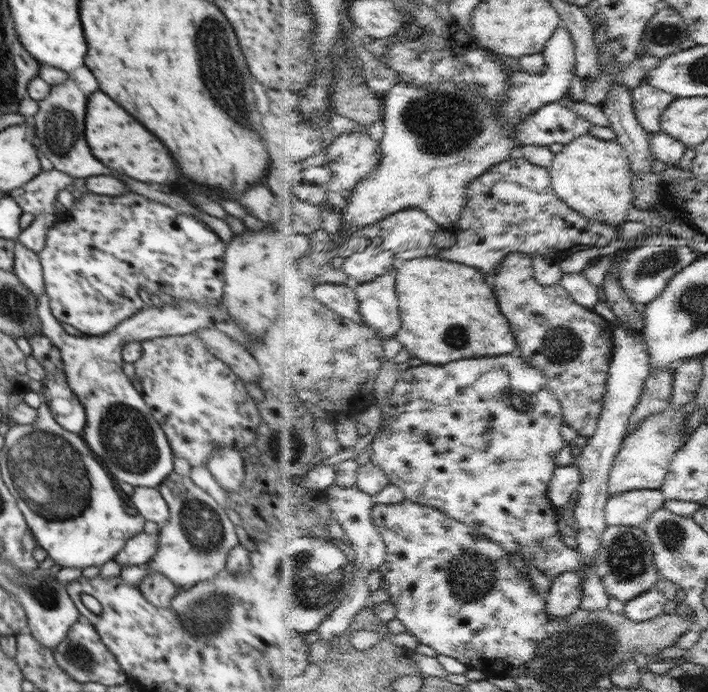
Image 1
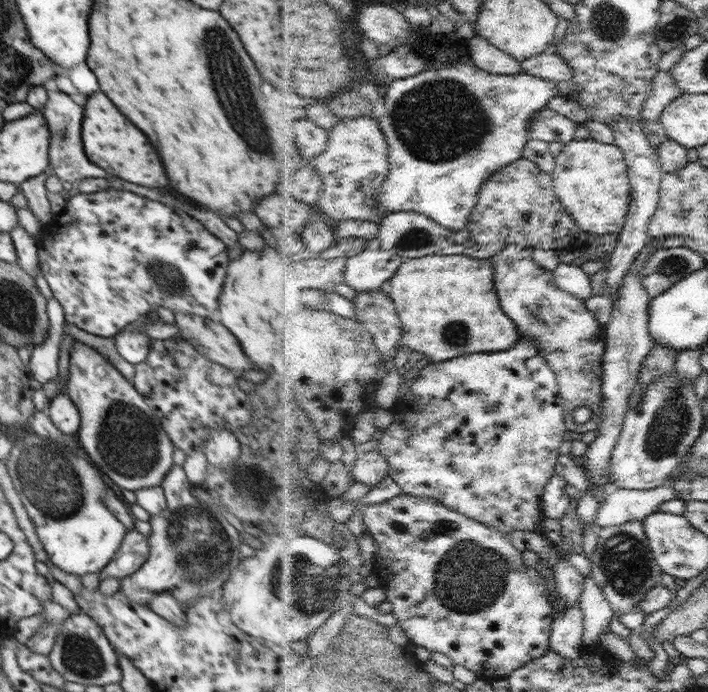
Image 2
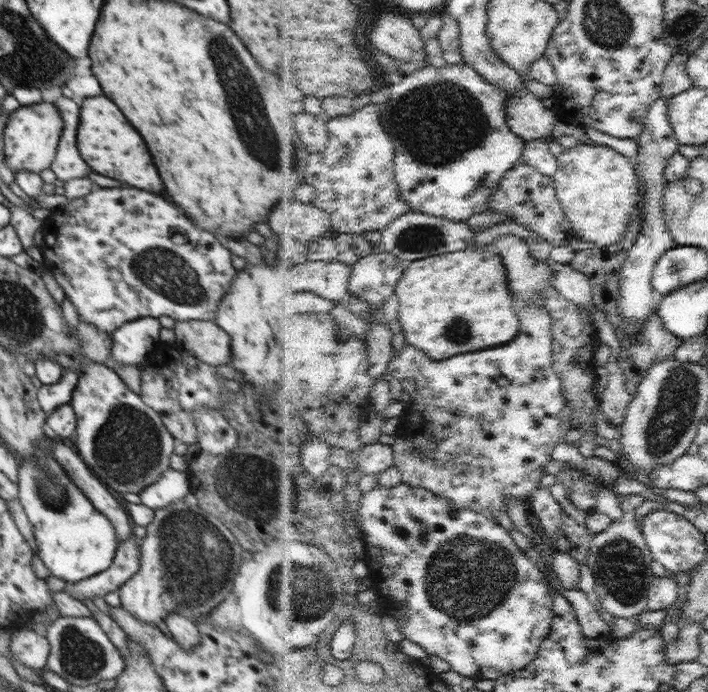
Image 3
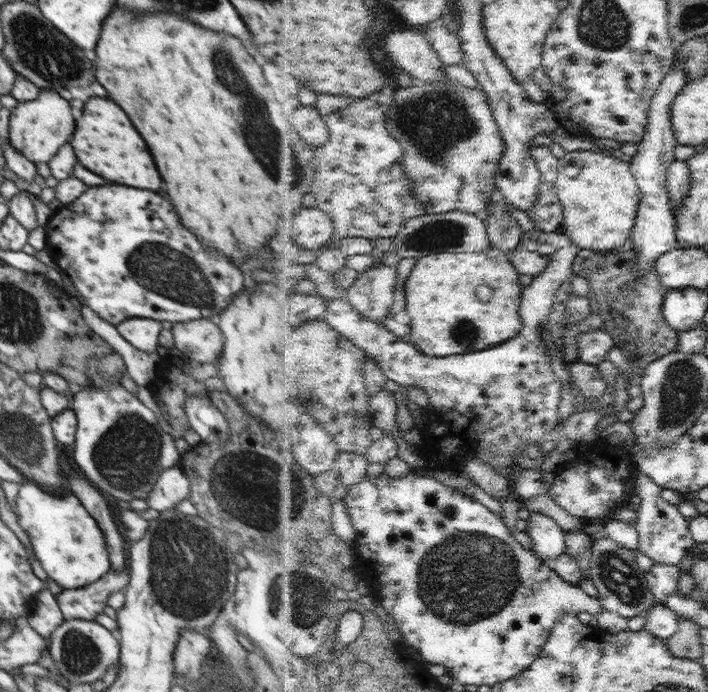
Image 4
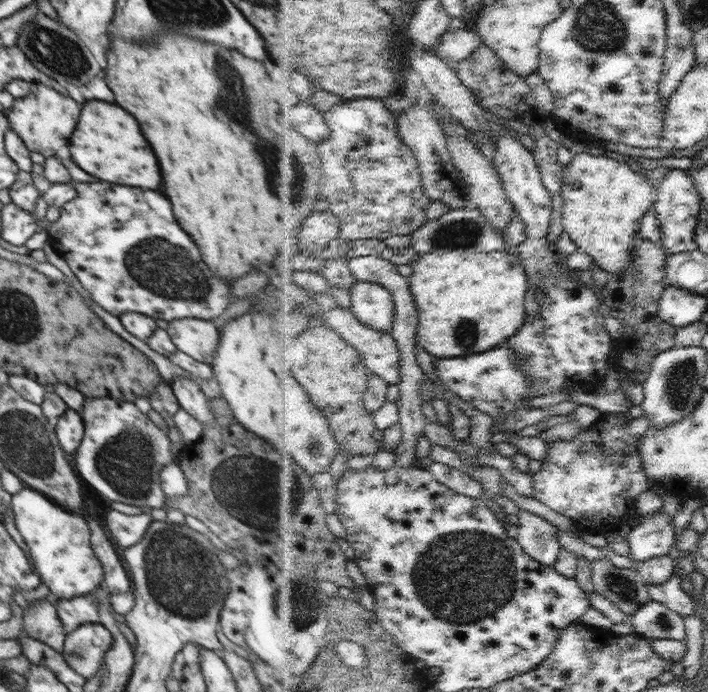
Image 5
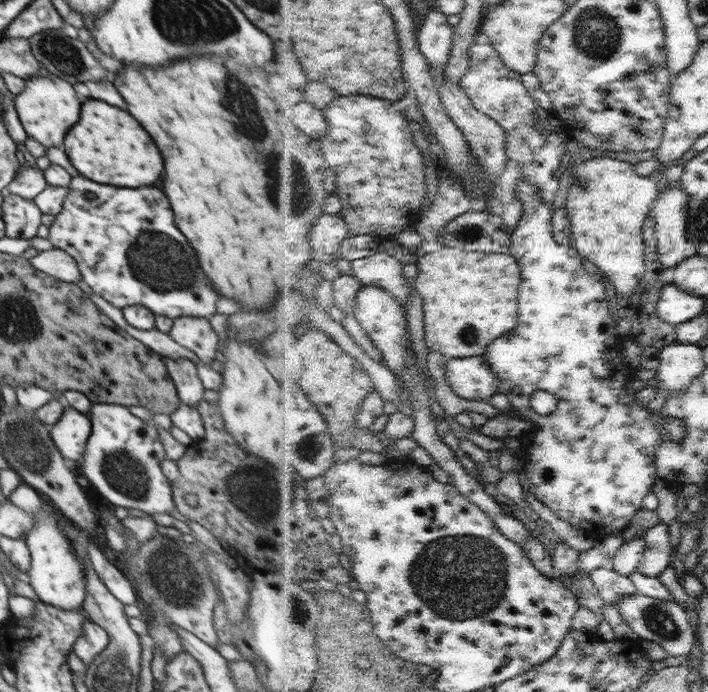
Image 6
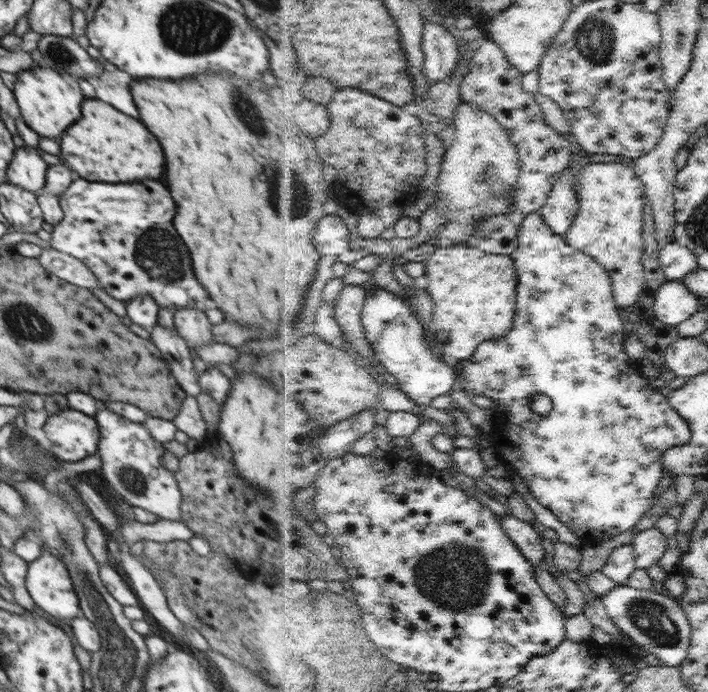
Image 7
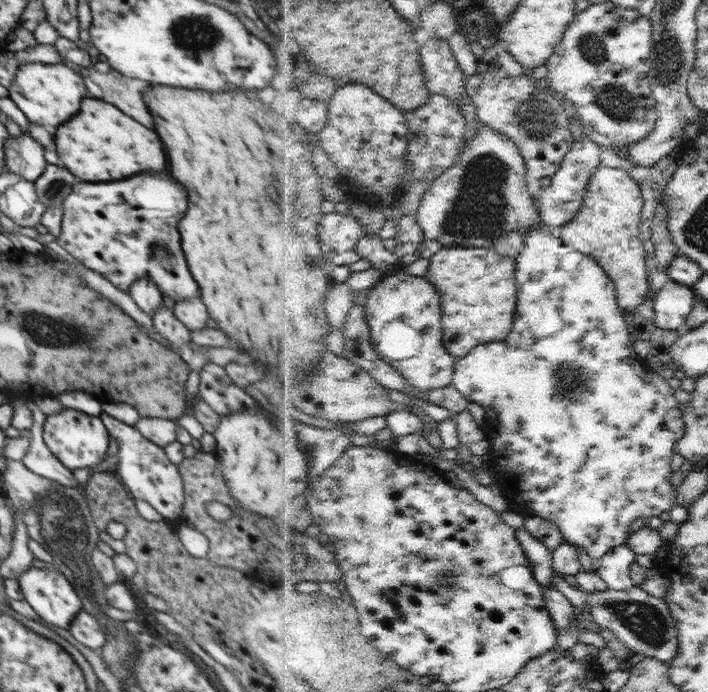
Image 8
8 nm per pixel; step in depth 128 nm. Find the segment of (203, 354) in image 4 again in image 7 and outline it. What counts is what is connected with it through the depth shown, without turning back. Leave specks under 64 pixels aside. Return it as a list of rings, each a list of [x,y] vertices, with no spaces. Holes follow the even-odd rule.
[[[184,308],[174,313],[174,324],[178,334],[186,340],[189,347],[204,346],[214,341],[213,325],[208,320],[205,310]]]

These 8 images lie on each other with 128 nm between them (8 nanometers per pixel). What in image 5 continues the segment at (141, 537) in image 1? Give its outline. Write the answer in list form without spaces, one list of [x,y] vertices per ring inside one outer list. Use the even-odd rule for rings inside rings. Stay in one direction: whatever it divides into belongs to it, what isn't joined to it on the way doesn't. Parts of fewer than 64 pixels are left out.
[[[94,593],[59,599],[55,603],[55,607],[56,613],[58,613],[60,621],[62,621],[62,627],[64,627],[64,636],[80,625],[98,623],[100,620],[98,606],[100,606],[100,601],[98,601],[98,597]]]

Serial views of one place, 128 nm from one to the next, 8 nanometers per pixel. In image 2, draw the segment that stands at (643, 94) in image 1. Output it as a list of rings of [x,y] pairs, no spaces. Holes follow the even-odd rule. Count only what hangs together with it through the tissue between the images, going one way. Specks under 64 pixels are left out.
[[[672,70],[669,72],[660,71],[654,78],[654,95],[648,98],[648,102],[644,109],[644,121],[645,122],[658,122],[661,120],[664,110],[667,106],[670,106],[674,100],[680,95],[684,94],[682,88],[678,86],[677,81],[672,75]]]

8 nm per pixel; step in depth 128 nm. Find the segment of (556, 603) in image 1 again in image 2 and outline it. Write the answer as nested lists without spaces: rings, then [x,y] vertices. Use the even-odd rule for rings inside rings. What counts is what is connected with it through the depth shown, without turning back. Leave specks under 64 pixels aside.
[[[563,560],[555,567],[558,592],[564,602],[575,607],[581,602],[584,594],[586,578],[584,574],[568,560]]]

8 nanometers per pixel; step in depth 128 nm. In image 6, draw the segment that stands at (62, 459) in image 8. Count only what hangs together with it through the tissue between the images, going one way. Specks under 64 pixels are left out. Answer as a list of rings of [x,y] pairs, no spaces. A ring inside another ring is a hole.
[[[68,406],[62,417],[51,426],[50,435],[63,458],[80,462],[84,455],[91,423],[88,415],[77,412]]]

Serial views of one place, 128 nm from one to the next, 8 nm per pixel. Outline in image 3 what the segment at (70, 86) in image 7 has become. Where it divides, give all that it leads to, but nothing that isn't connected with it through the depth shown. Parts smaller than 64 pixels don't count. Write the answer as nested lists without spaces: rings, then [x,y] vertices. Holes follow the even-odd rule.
[[[42,100],[40,104],[20,106],[10,113],[8,119],[2,140],[8,168],[14,173],[20,171],[40,173],[51,168],[58,149],[58,138],[62,132],[62,120],[56,114],[56,108],[50,102]]]

